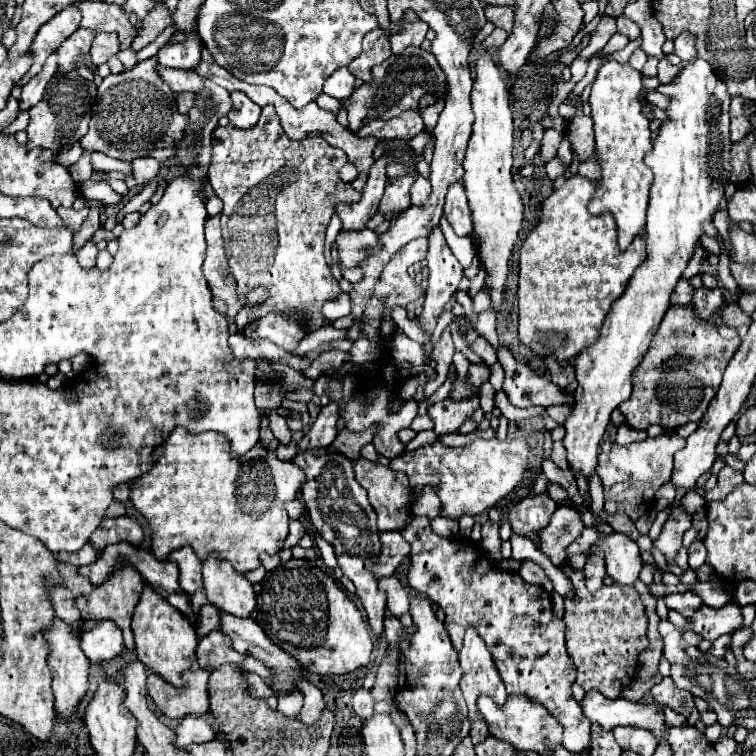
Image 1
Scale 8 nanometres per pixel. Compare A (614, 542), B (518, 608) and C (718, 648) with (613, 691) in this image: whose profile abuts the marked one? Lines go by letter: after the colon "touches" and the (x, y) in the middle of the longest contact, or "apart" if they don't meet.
A: touches (623, 584)
B: touches (567, 650)
C: apart

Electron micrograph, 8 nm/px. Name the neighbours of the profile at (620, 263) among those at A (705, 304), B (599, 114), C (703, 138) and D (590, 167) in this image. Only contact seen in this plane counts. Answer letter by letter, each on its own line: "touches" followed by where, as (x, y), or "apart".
A: apart
B: touches (613, 220)
C: touches (616, 298)
D: touches (588, 178)

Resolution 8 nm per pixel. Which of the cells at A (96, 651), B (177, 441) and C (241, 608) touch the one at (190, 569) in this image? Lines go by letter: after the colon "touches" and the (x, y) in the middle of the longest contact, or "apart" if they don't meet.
A: apart
B: touches (184, 546)
C: touches (201, 573)

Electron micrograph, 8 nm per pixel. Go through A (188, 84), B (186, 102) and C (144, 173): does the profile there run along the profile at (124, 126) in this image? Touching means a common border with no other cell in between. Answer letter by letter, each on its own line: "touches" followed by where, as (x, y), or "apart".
A: touches (164, 80)
B: touches (176, 106)
C: touches (140, 156)

